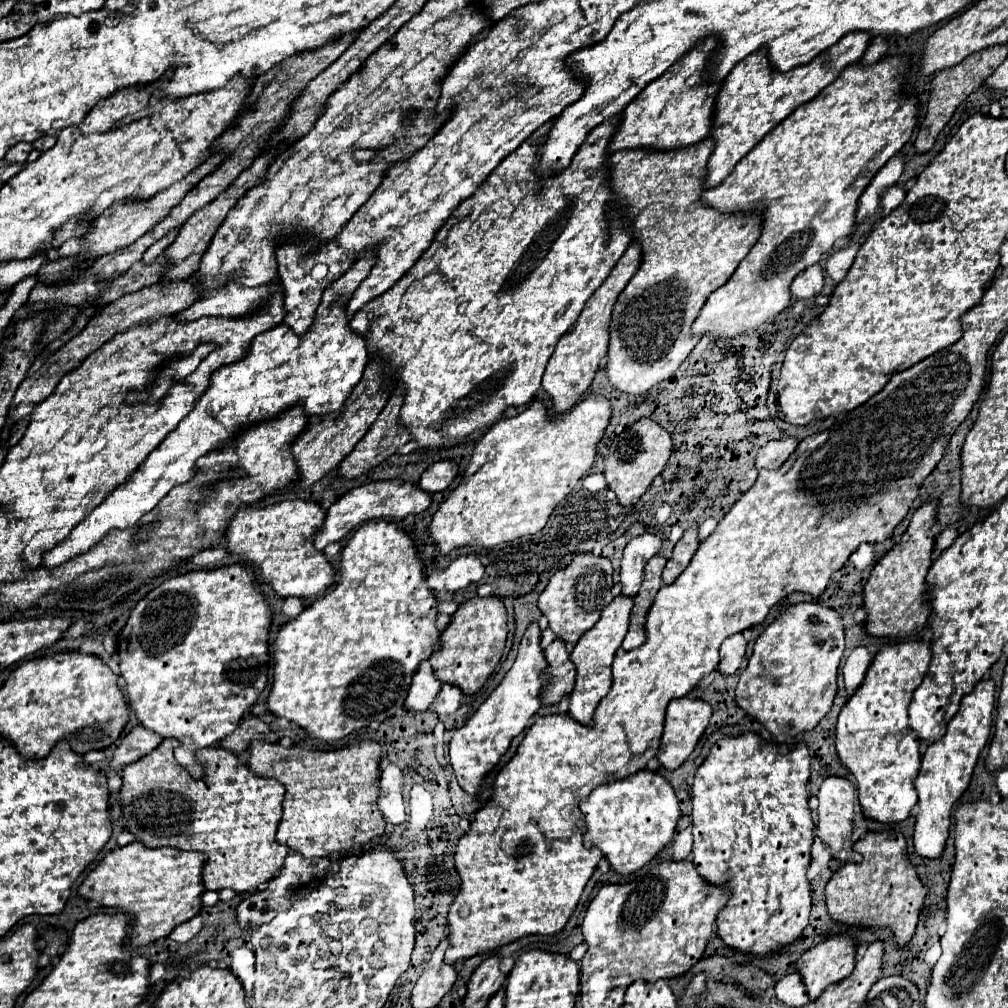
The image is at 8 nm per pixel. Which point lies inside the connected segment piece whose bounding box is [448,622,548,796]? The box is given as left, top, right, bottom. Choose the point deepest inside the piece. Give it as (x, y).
(475, 749)

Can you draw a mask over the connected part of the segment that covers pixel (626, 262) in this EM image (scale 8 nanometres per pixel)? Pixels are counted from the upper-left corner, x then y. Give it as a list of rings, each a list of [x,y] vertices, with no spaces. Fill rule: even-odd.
[[[632,242],[628,246],[628,250],[624,252],[624,256],[618,260],[616,268],[612,268],[612,272],[608,274],[608,278],[604,280],[604,284],[588,298],[582,314],[578,316],[576,324],[568,330],[568,336],[562,336],[542,378],[542,388],[552,396],[554,400],[554,410],[556,412],[566,412],[570,410],[580,396],[588,390],[588,386],[594,380],[594,374],[600,366],[600,360],[606,356],[608,352],[608,340],[610,340],[610,320],[612,320],[612,310],[614,304],[620,296],[620,292],[624,290],[624,286],[630,282],[630,278],[638,272],[642,264],[642,250],[640,244]]]

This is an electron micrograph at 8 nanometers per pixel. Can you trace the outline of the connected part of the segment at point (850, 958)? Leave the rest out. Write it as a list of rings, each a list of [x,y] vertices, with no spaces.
[[[846,934],[826,938],[804,952],[796,962],[796,972],[802,976],[808,998],[814,1002],[828,986],[844,980],[854,970],[854,958],[856,946]]]

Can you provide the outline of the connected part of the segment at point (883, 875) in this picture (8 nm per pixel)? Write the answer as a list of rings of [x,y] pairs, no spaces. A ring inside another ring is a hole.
[[[870,832],[856,842],[862,854],[860,864],[846,862],[826,884],[826,906],[830,918],[848,926],[860,928],[890,928],[898,948],[904,948],[916,930],[924,902],[924,886],[920,884],[914,866],[906,854],[906,840],[900,832]]]

